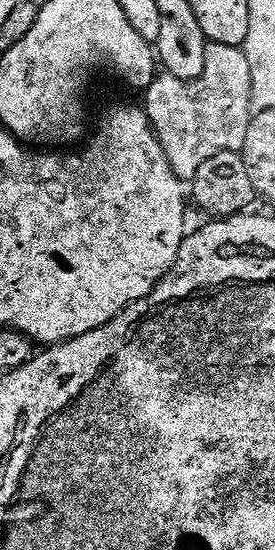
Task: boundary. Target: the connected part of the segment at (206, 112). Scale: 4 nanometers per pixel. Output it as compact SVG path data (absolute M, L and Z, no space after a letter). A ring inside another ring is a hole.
M213 42L206 48L206 68L202 68L202 76L187 82L178 80L167 72L161 73L148 85L143 98L142 109L150 120L157 140L162 144L162 152L166 152L166 160L170 160L170 168L177 178L190 180L194 172L198 172L198 168L202 168L206 160L218 156L218 152L243 151L246 144L246 128L250 128L254 113L250 60L246 60L246 52L239 46Z

